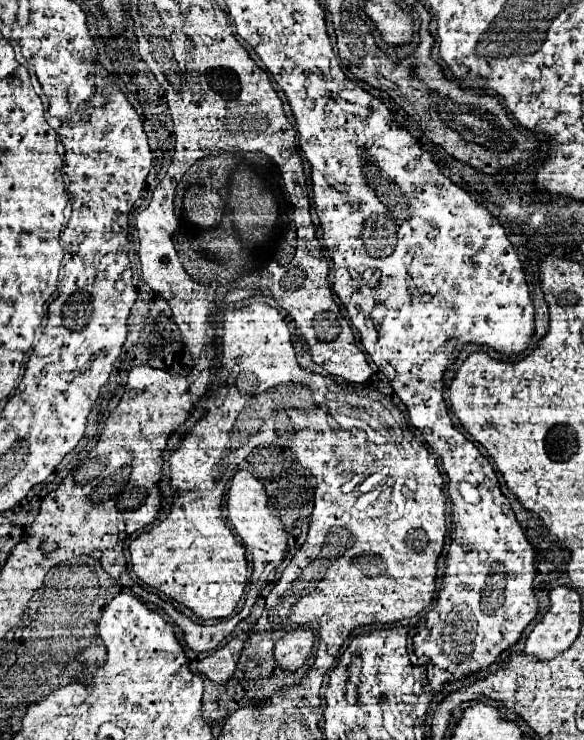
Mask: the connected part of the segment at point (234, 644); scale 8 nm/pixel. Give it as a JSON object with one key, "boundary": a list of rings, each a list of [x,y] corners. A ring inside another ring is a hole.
{"boundary":[[[243,636],[232,638],[222,649],[216,649],[212,655],[206,655],[198,661],[198,671],[210,681],[224,685],[234,677],[236,663],[244,649],[246,639]]]}

